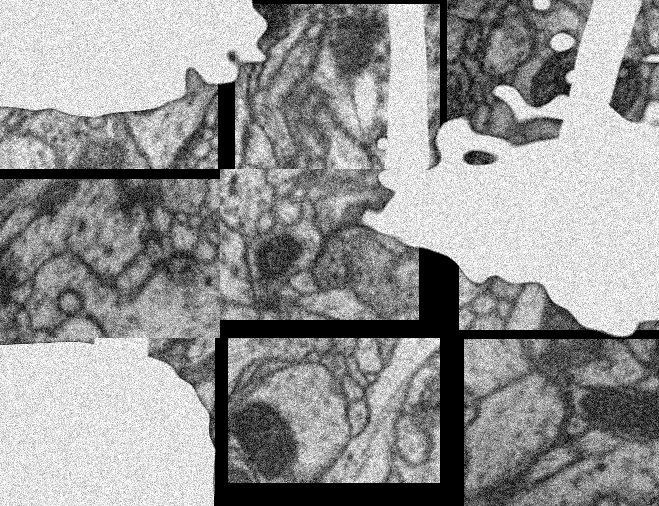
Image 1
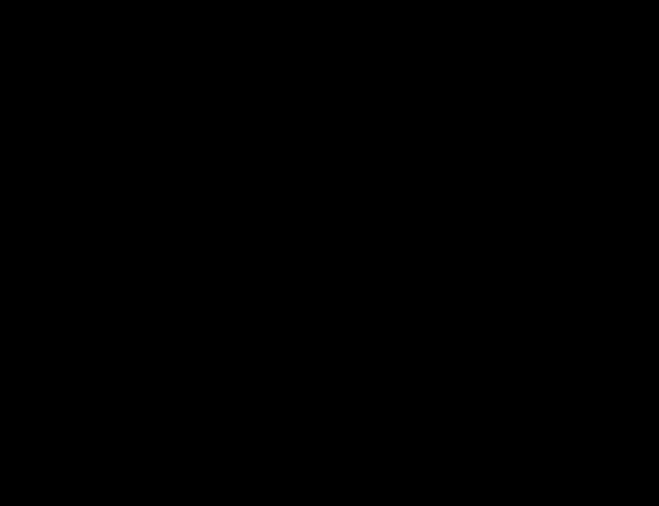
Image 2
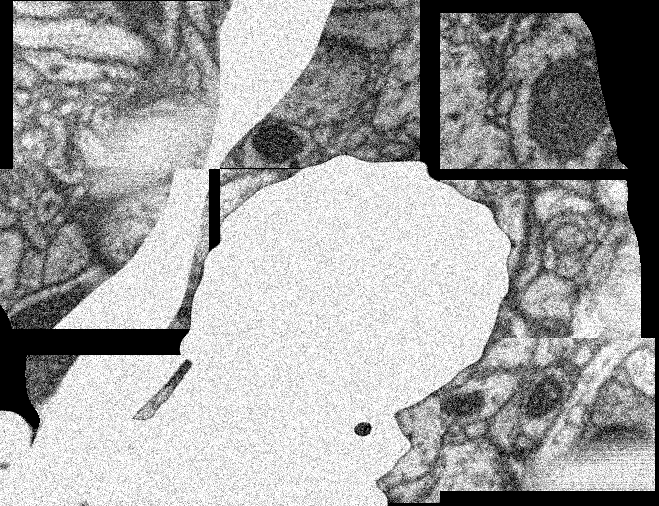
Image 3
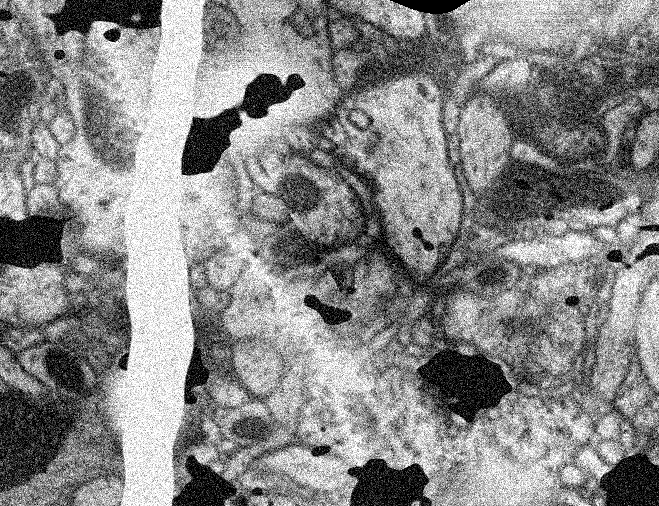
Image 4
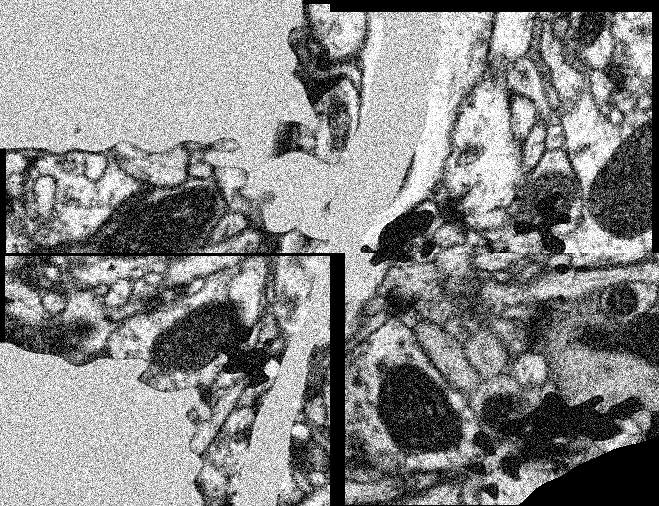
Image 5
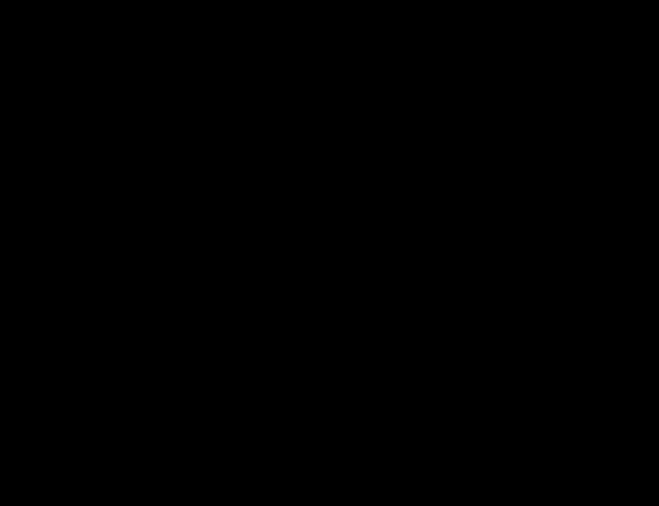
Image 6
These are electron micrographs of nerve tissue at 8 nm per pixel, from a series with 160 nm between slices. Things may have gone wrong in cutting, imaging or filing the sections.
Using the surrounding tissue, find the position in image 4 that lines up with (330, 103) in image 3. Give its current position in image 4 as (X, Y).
(527, 331)

